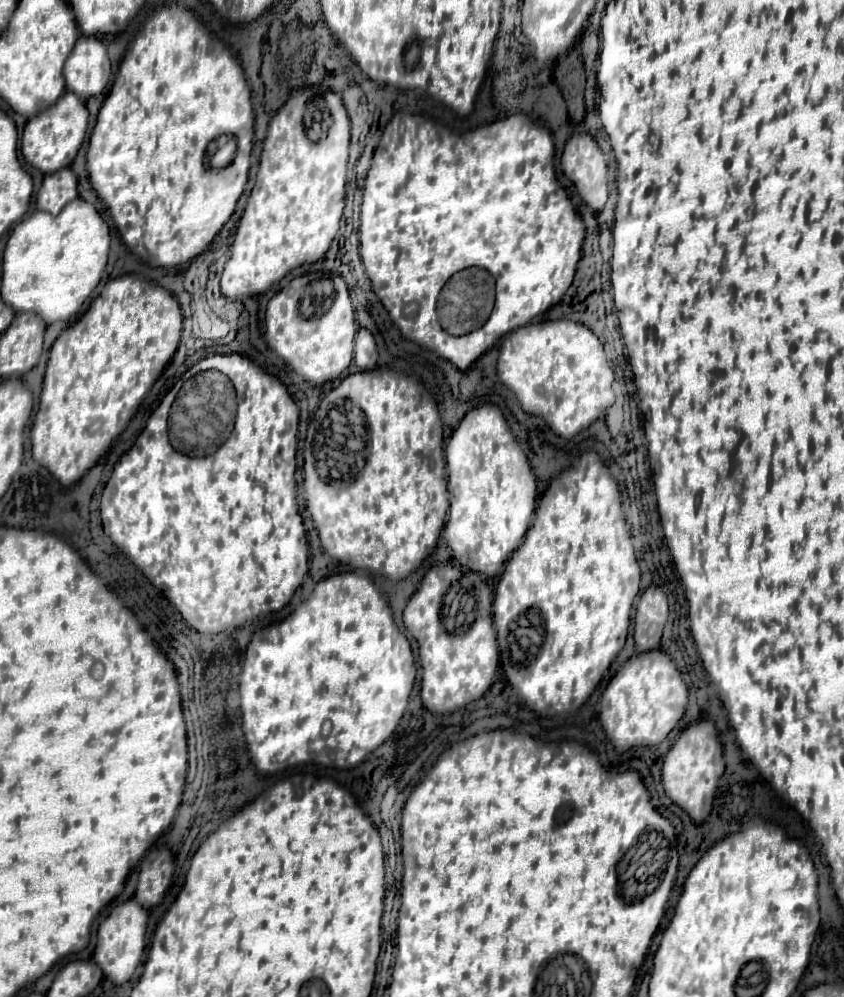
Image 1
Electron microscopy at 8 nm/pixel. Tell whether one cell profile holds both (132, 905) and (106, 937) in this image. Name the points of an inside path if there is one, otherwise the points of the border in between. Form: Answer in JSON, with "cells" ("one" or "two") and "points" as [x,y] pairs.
{"cells":"one","points":[[105,935]]}

